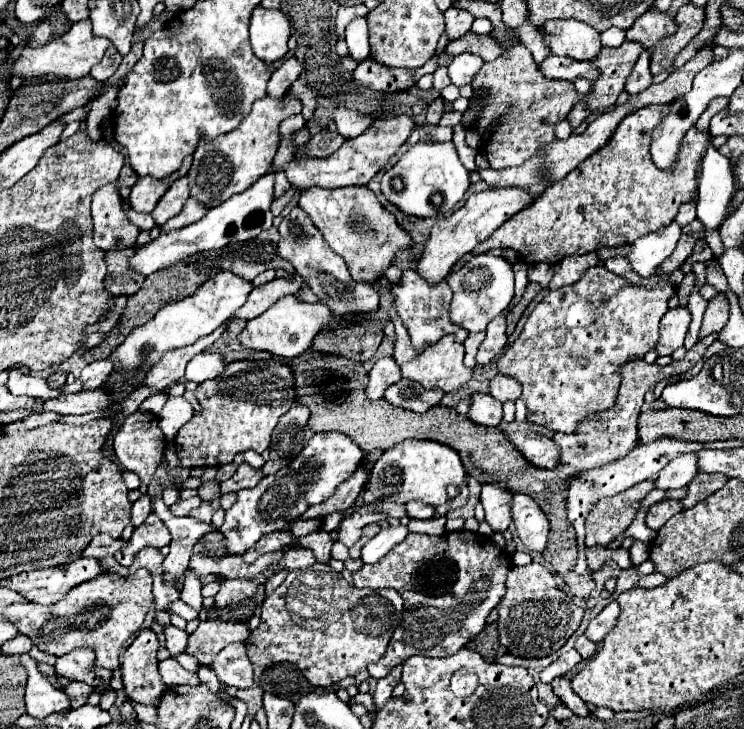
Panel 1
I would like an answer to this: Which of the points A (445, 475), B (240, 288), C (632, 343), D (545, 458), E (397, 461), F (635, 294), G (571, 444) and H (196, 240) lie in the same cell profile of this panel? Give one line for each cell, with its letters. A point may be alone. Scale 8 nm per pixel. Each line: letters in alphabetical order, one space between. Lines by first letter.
A E
B
C F
D
G
H

